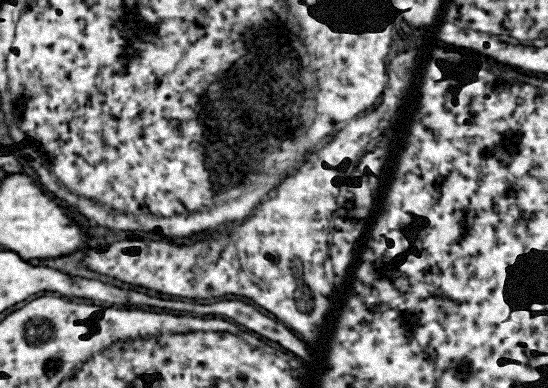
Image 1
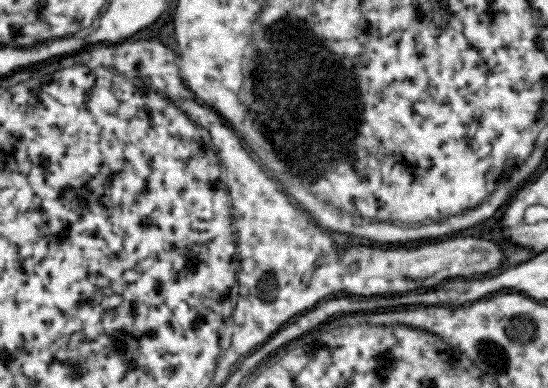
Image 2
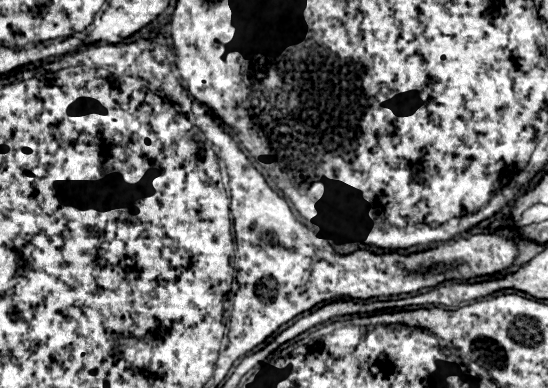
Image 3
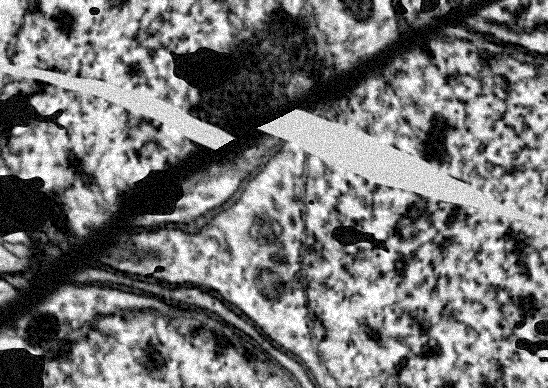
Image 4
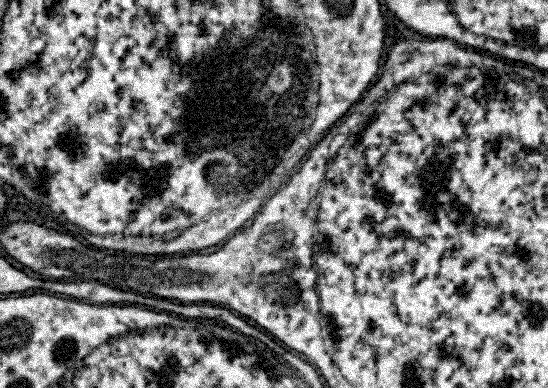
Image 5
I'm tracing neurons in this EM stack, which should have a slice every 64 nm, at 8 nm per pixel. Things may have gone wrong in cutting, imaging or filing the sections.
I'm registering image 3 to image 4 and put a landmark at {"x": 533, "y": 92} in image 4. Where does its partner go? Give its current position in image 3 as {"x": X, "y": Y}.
{"x": 11, "y": 112}

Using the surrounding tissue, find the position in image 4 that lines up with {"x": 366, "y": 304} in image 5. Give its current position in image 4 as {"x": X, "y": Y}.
{"x": 356, "y": 304}

